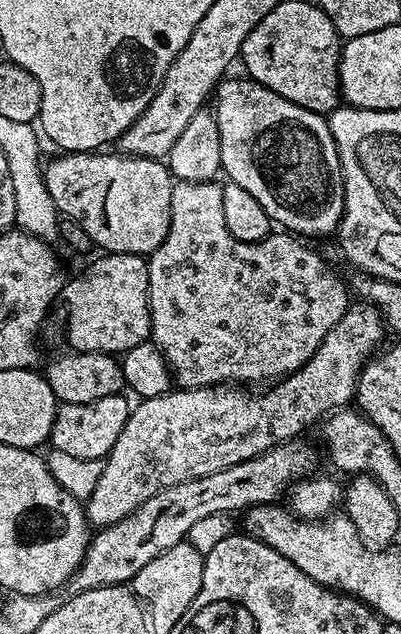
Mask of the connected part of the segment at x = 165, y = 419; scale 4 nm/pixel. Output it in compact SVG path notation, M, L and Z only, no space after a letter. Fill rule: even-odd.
M370 303L358 304L348 304L345 315L341 315L329 335L325 335L321 347L317 347L315 354L296 373L288 373L286 377L276 380L270 387L264 388L267 390L260 397L255 393L246 393L243 387L212 385L209 389L175 387L165 395L142 398L139 405L132 408L125 431L117 435L113 451L103 461L103 474L97 481L97 487L93 487L93 495L86 498L88 522L95 527L117 523L162 489L245 463L245 459L253 459L283 441L298 438L306 425L314 421L322 422L328 415L350 406L355 386L359 384L359 373L372 354L384 344L385 334L385 322L379 310Z

